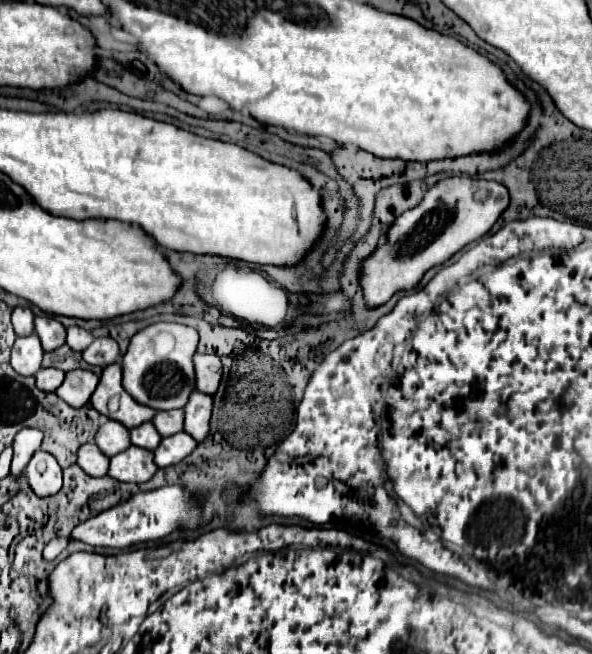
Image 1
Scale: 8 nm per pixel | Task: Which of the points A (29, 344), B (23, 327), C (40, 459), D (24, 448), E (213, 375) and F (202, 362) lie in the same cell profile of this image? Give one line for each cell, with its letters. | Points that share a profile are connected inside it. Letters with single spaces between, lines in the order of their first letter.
A
B
C
D
E F

